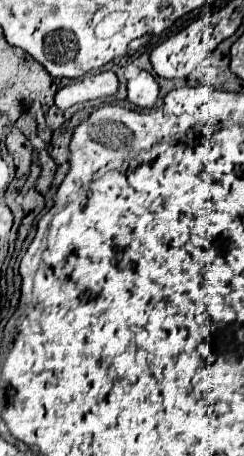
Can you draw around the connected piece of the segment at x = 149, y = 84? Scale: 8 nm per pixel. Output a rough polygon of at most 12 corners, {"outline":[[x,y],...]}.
{"outline":[[142,70],[128,80],[128,100],[140,108],[154,108],[160,86]]}

